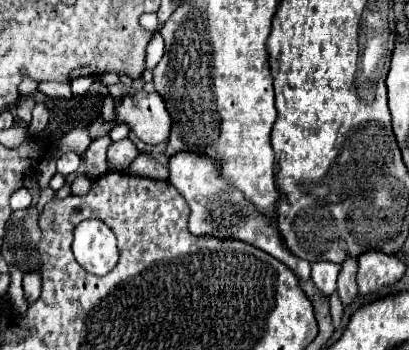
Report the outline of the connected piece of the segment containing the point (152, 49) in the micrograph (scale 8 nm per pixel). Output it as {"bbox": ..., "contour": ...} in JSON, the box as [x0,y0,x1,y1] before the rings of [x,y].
{"bbox":[146,32,165,69],"contour":[[[159,32],[153,35],[146,49],[146,68],[154,69],[165,53],[164,40]]]}

